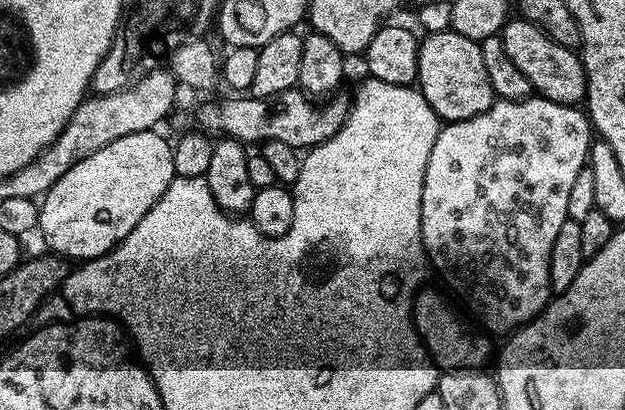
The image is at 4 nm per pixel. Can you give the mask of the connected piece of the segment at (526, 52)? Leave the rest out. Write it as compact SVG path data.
M510 18L505 21L500 33L503 50L527 74L533 92L538 97L554 100L555 103L580 105L585 98L585 71L581 65L580 55L567 46L559 46L545 32L540 32L531 22L520 18Z

